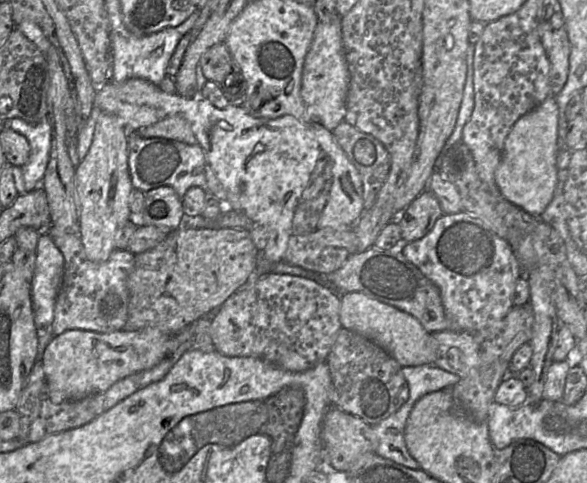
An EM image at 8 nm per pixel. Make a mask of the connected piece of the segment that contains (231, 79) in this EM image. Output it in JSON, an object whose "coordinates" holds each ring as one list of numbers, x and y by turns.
{"coordinates":[[231,61,231,72,222,83,207,80,200,90,200,96,214,106,242,105,246,95,246,81,236,61]]}

